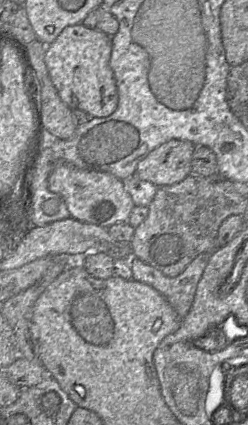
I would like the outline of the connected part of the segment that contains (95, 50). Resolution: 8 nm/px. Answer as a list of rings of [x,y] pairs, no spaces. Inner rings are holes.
[[[82,23],[65,27],[59,36],[46,45],[45,63],[53,85],[62,101],[72,110],[80,109],[91,117],[107,117],[118,105],[118,90],[114,73],[110,67],[112,36],[90,29]]]

